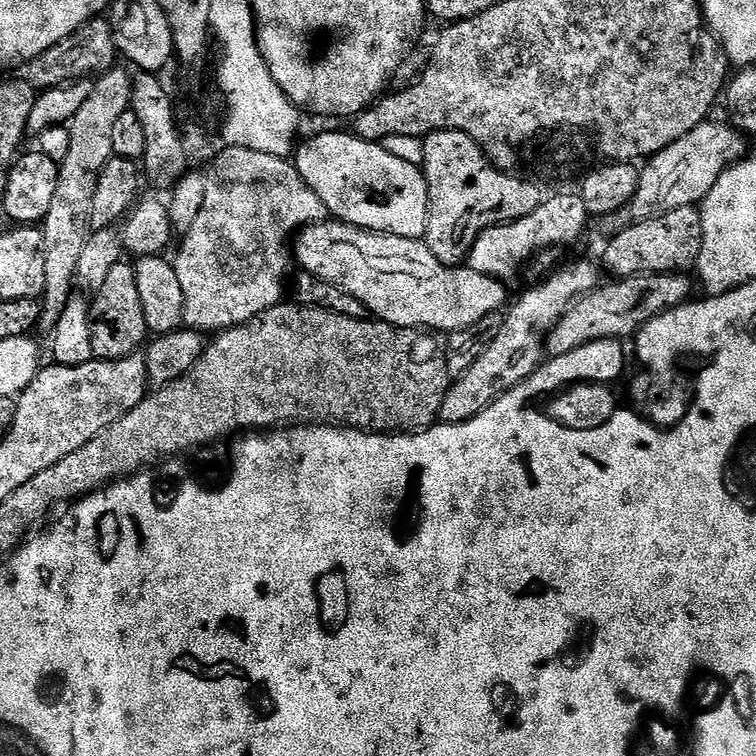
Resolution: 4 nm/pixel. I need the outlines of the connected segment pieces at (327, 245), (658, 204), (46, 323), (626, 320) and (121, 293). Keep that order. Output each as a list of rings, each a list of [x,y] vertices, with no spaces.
[[[328,218],[318,224],[310,224],[303,229],[295,237],[294,240],[294,260],[301,265],[299,266],[303,271],[308,272],[312,276],[322,278],[326,282],[330,282],[334,286],[338,286],[346,294],[350,294],[362,304],[366,306],[369,313],[375,319],[383,320],[385,324],[393,324],[399,328],[419,328],[427,330],[433,334],[451,334],[458,330],[466,330],[470,326],[474,326],[486,318],[492,312],[500,312],[501,309],[509,303],[508,292],[501,281],[496,280],[492,276],[486,274],[478,274],[473,268],[467,266],[453,266],[451,264],[443,264],[438,262],[438,258],[434,258],[434,254],[430,254],[430,250],[424,244],[423,239],[411,240],[410,238],[402,238],[401,236],[385,236],[383,232],[366,232],[363,228],[356,228],[353,224],[346,224],[336,218]]]
[[[705,122],[698,125],[686,138],[678,138],[666,150],[651,157],[643,165],[638,190],[633,198],[619,212],[610,217],[617,229],[626,228],[638,220],[649,220],[655,216],[666,214],[670,210],[682,210],[699,205],[710,194],[714,182],[727,168],[746,155],[745,137],[735,128],[724,124]]]
[[[117,66],[101,76],[95,77],[90,98],[79,108],[78,114],[66,127],[70,130],[70,151],[60,164],[58,186],[54,189],[54,199],[50,210],[42,221],[44,233],[44,294],[40,310],[39,331],[51,333],[62,316],[65,304],[73,297],[74,281],[78,270],[78,257],[82,246],[86,246],[90,235],[92,202],[98,178],[108,161],[113,159],[111,138],[114,122],[132,107],[133,73],[127,67]]]
[[[648,272],[645,276],[629,276],[627,278],[616,278],[608,284],[601,283],[595,292],[588,292],[581,296],[569,306],[562,318],[546,333],[546,352],[549,357],[570,354],[587,344],[593,344],[599,340],[627,341],[626,338],[635,337],[644,325],[658,318],[666,310],[676,308],[680,304],[689,303],[693,295],[692,284],[687,280],[687,275],[678,272]]]
[[[121,262],[114,270],[110,270],[110,279],[90,300],[89,338],[93,357],[97,360],[120,360],[133,355],[149,336],[146,314],[142,314],[142,302],[138,302],[135,267],[131,263]]]

